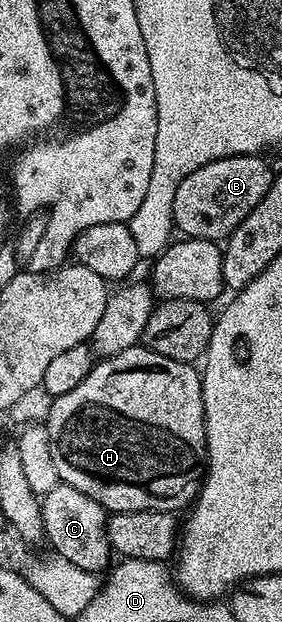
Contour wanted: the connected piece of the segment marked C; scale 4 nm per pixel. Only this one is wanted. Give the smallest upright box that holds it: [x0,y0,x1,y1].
[41,481,112,573]

